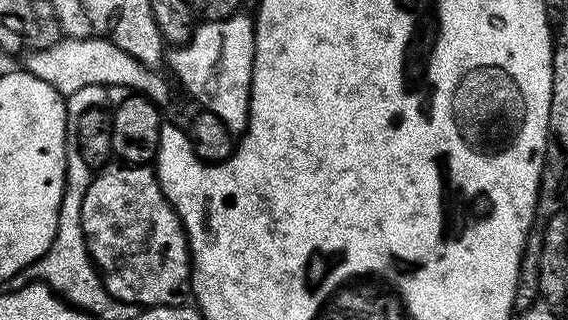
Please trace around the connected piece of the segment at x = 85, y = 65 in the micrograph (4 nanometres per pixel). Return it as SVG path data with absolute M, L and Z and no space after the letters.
M90 37L86 39L58 38L56 43L49 47L32 50L25 69L40 80L47 81L47 85L54 87L62 97L70 97L84 87L102 87L108 89L113 86L123 86L130 92L144 95L146 99L153 100L158 105L170 102L169 83L160 74L160 70L148 67L139 62L131 53L123 53L119 45L110 39Z

